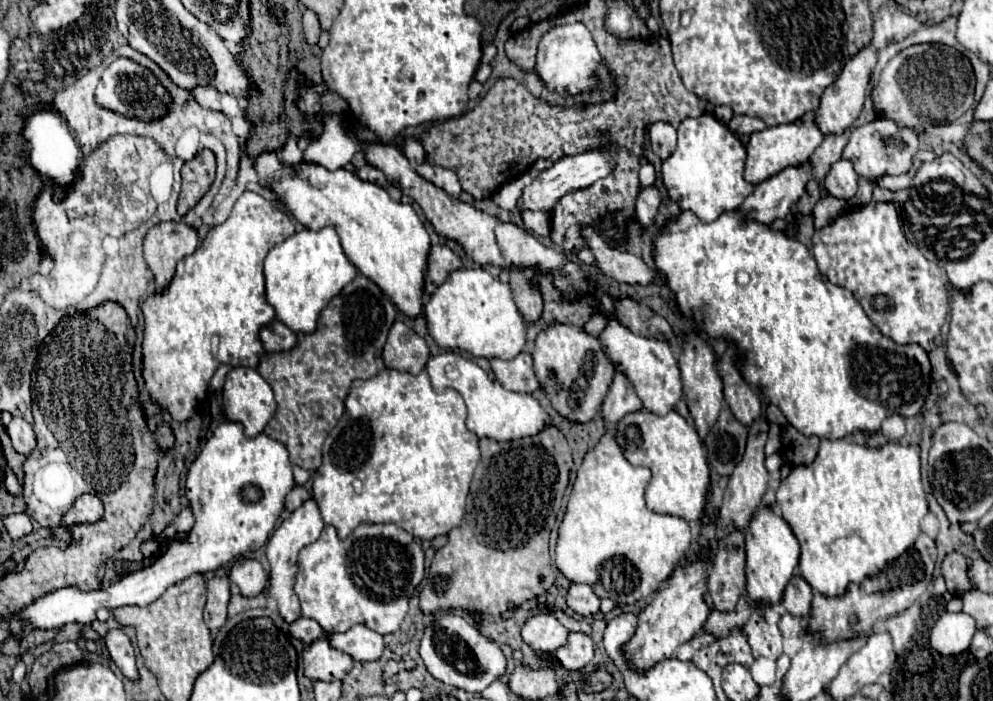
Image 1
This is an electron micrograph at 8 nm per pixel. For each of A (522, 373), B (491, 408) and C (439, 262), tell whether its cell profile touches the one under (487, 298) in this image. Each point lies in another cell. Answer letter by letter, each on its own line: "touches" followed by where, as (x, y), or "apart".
A: touches (507, 359)
B: touches (459, 351)
C: touches (444, 281)

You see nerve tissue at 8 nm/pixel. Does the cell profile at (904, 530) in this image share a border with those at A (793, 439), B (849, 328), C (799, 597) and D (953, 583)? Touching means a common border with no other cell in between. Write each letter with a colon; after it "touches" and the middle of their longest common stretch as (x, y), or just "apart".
A: touches (813, 460)
B: touches (836, 439)
C: touches (806, 581)
D: apart

